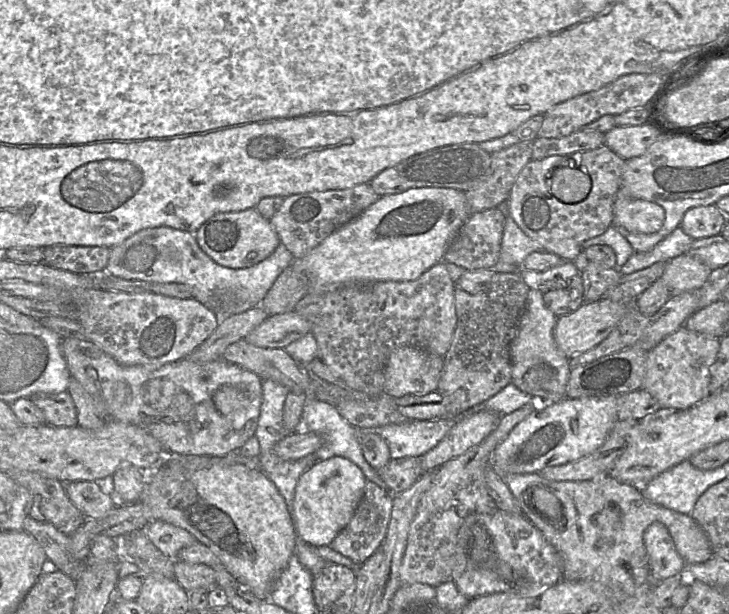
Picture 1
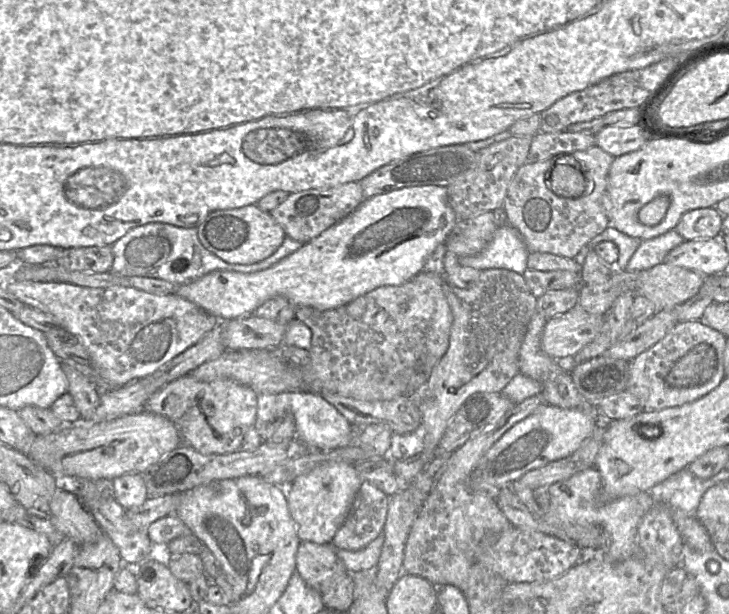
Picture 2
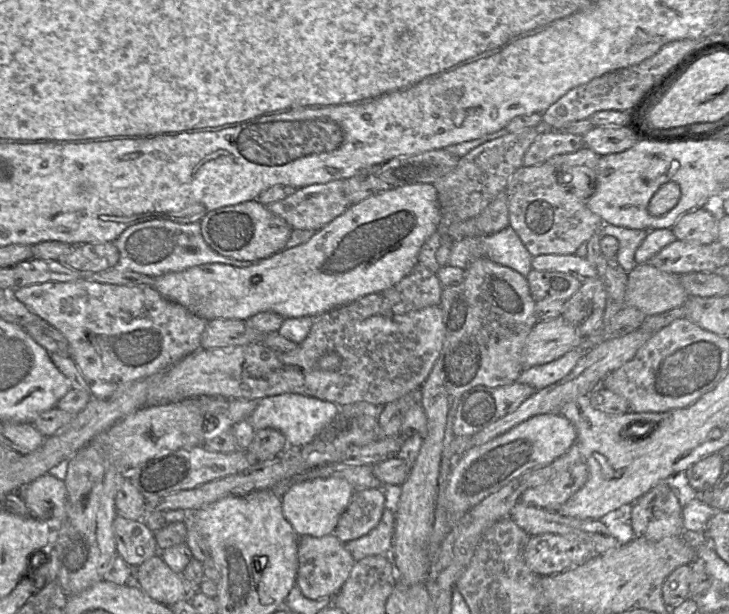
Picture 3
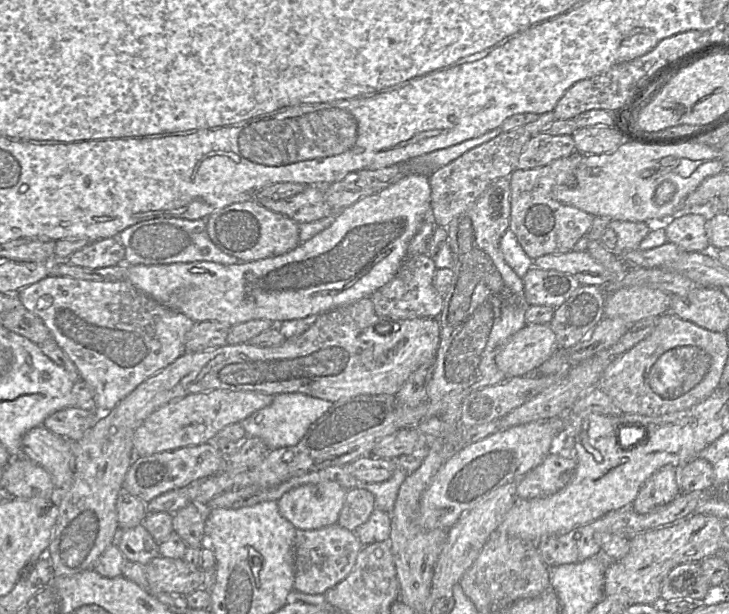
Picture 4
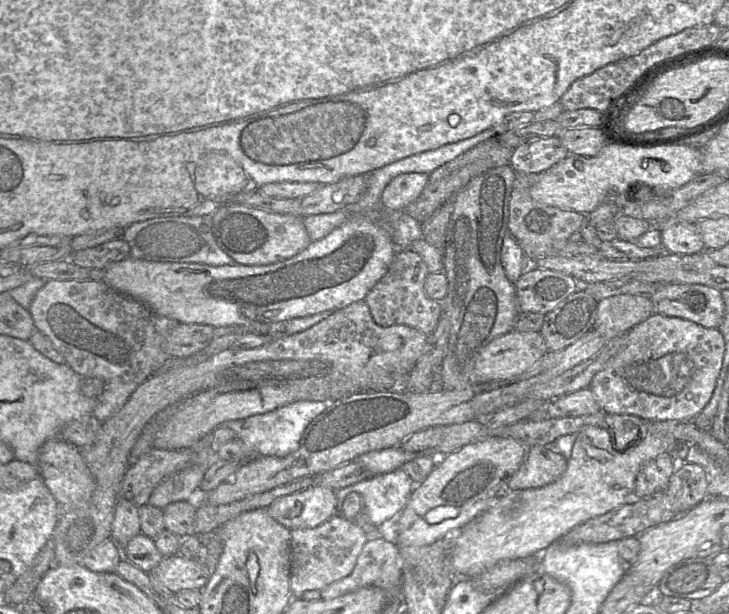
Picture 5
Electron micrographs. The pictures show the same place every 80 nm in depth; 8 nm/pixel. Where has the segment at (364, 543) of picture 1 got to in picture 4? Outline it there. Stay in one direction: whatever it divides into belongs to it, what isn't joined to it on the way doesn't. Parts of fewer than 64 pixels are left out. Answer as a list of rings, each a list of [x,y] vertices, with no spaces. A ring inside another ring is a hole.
[[[366,489],[347,490],[337,523],[354,531],[365,523],[376,509],[375,498]]]

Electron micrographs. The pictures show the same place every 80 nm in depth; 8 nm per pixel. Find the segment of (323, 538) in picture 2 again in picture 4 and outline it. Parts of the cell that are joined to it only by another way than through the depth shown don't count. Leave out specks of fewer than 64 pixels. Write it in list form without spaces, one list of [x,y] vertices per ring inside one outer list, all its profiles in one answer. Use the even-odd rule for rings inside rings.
[[[334,481],[306,484],[283,494],[277,501],[280,514],[296,529],[319,529],[337,523],[347,490]]]

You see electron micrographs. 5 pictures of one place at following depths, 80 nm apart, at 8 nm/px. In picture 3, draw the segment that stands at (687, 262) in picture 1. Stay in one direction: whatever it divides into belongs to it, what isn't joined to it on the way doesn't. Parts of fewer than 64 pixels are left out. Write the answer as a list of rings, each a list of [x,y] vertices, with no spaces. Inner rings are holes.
[[[648,263],[636,265],[628,273],[625,305],[639,309],[647,317],[682,306],[689,295],[679,276]]]

